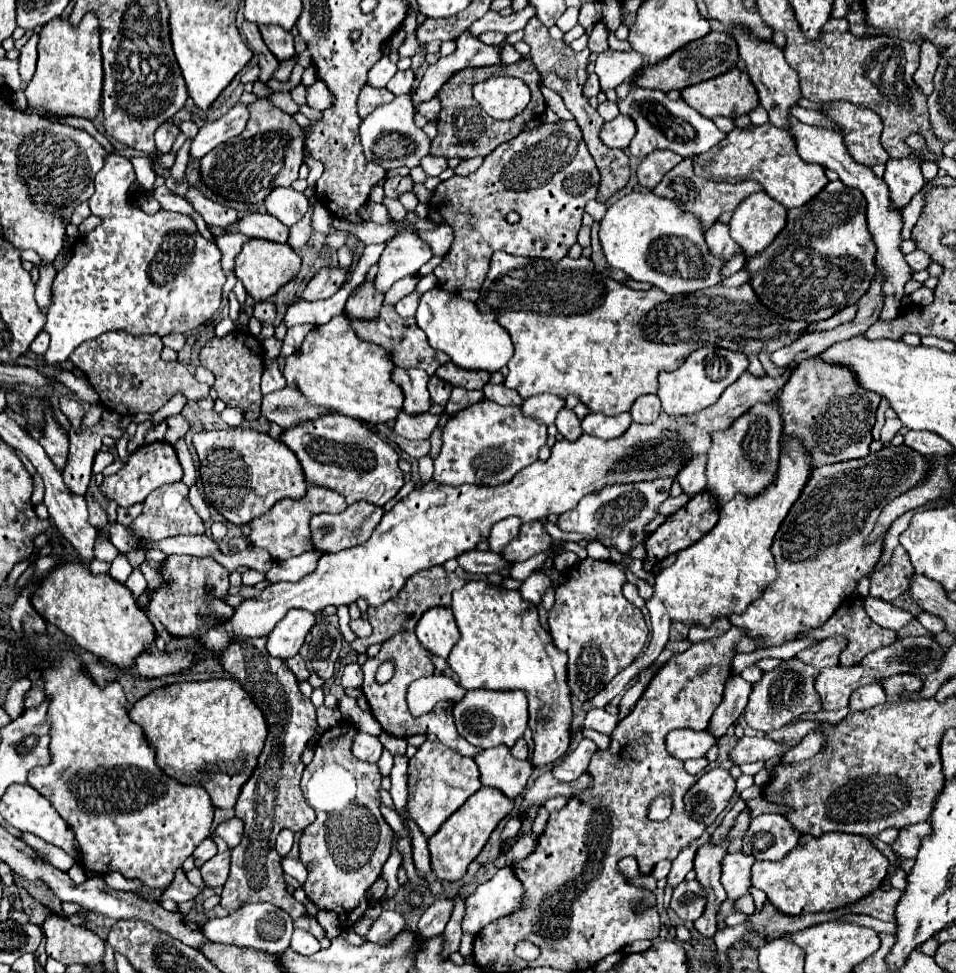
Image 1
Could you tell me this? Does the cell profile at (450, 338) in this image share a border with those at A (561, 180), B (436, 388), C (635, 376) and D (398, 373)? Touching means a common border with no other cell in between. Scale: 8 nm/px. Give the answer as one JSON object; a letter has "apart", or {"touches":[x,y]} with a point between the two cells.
{"A":{"touches":[447,291]},"B":"apart","C":{"touches":[501,326]},"D":"apart"}

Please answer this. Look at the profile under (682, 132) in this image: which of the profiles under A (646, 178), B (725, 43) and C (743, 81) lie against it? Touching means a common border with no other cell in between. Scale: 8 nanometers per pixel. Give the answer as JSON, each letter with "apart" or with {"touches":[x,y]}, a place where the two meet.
{"A":{"touches":[665,149]},"B":{"touches":[651,88]},"C":{"touches":[695,109]}}

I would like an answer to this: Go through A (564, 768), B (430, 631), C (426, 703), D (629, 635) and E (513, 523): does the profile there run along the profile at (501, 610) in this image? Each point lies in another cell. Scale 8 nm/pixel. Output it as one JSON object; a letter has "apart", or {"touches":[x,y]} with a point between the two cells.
{"A":{"touches":[564,756]},"B":{"touches":[457,628]},"C":{"touches":[461,686]},"D":{"touches":[566,662]},"E":"apart"}

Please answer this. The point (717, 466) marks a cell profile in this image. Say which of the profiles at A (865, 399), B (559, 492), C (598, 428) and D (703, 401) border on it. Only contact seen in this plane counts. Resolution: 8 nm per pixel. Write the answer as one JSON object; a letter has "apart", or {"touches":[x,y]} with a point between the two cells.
{"A":{"touches":[781,422]},"B":{"touches":[734,422]},"C":"apart","D":"apart"}

